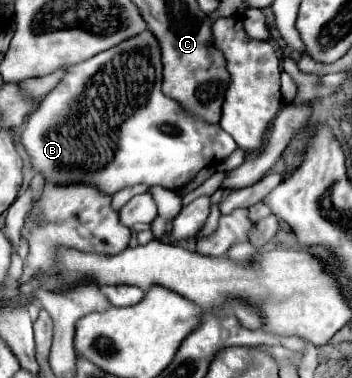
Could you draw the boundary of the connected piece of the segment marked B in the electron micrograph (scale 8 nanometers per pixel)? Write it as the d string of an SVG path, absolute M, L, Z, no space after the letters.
M150 31L98 53L88 61L70 65L64 79L28 115L20 135L20 143L30 157L32 169L42 173L44 179L54 185L86 183L96 185L102 193L114 195L136 183L146 183L150 187L160 185L166 189L180 187L202 167L220 163L236 149L236 141L220 125L208 125L188 115L174 99L162 93L160 83L160 45Z

